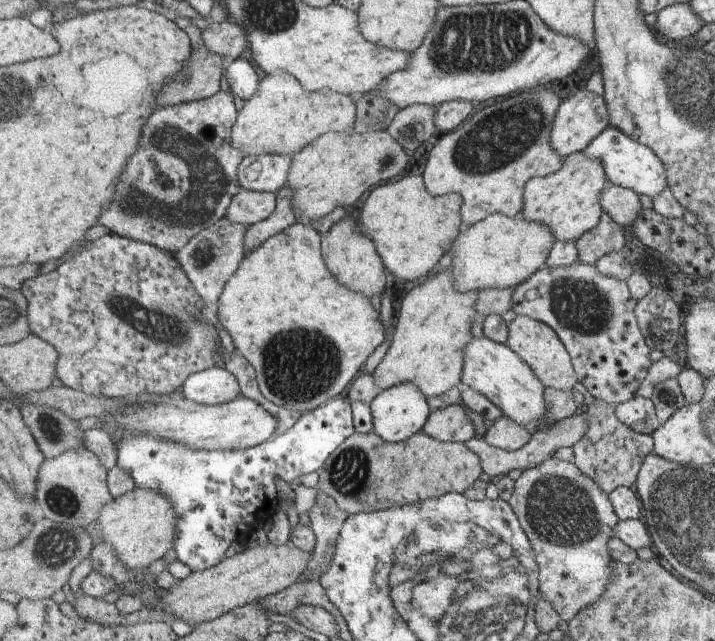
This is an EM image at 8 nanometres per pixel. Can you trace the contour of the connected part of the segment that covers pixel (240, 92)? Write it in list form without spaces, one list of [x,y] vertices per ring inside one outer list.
[[[241,58],[232,61],[224,70],[224,76],[231,88],[238,97],[245,102],[255,96],[262,82],[255,72],[256,67]]]

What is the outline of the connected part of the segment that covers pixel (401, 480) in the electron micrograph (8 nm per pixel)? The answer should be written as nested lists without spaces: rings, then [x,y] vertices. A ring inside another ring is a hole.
[[[375,431],[351,435],[334,454],[327,459],[319,472],[319,487],[329,494],[342,510],[350,515],[383,511],[392,507],[408,506],[428,498],[439,498],[447,493],[463,493],[473,486],[483,474],[482,461],[467,443],[441,441],[424,431],[417,432],[411,439],[389,443]]]

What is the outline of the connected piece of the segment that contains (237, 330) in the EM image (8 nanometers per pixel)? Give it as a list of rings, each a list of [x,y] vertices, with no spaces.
[[[298,222],[285,230],[285,232],[269,238],[256,251],[249,253],[241,262],[239,270],[229,278],[229,282],[227,282],[227,286],[225,286],[225,290],[223,290],[219,300],[220,323],[232,338],[237,352],[255,368],[261,393],[268,401],[274,402],[280,407],[302,413],[314,411],[321,405],[327,404],[331,399],[340,396],[341,392],[347,388],[347,384],[352,384],[354,379],[361,374],[373,352],[386,340],[385,328],[382,328],[379,316],[381,314],[373,308],[371,300],[365,294],[355,292],[355,290],[351,290],[335,280],[335,276],[331,274],[331,270],[327,268],[326,261],[323,259],[321,234],[306,222]]]

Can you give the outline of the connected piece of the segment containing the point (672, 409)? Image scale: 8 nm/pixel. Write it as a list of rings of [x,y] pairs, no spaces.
[[[671,378],[657,384],[652,400],[662,425],[665,425],[681,408],[686,406],[683,388],[678,378]]]

